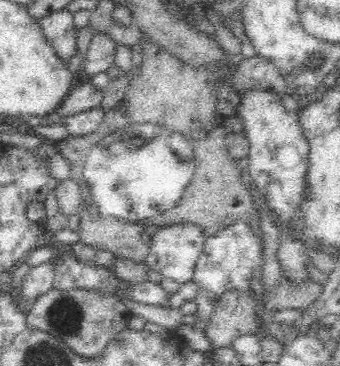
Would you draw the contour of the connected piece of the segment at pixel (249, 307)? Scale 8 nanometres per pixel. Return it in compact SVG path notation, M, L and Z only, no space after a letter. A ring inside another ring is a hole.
M231 288L221 294L221 301L210 317L202 320L201 328L211 339L213 349L230 346L234 337L259 329L255 322L257 295L253 289Z

